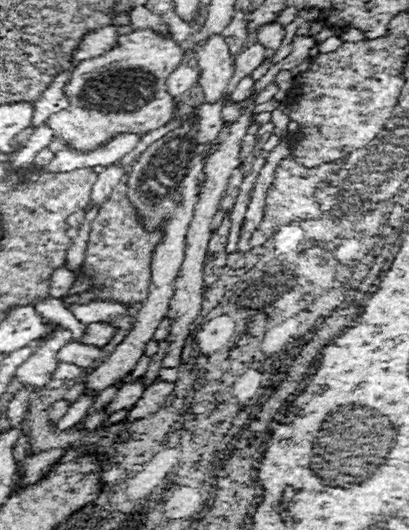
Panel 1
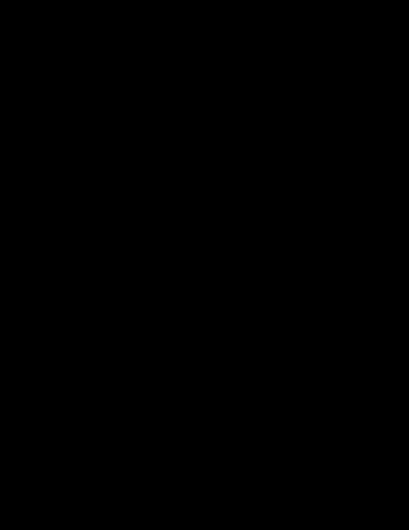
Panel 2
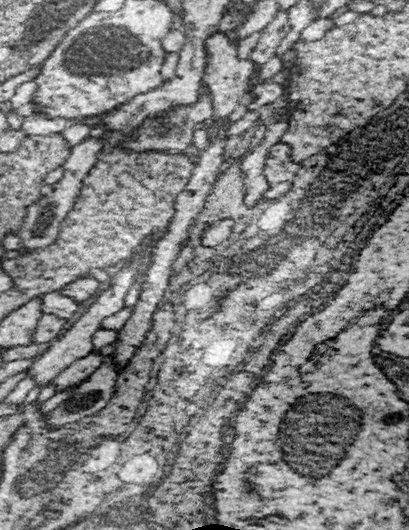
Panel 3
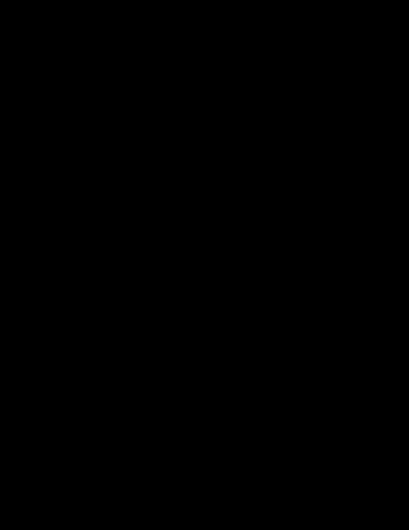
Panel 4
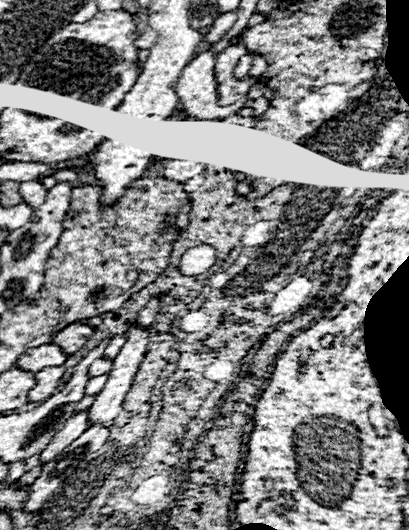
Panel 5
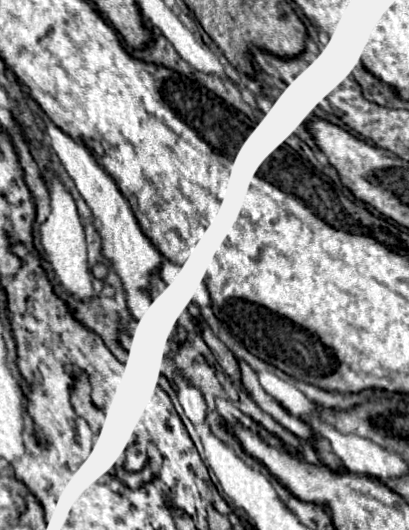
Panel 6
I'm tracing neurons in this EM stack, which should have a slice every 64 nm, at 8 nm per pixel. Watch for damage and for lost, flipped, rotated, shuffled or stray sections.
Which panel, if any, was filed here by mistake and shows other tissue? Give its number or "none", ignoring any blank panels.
6

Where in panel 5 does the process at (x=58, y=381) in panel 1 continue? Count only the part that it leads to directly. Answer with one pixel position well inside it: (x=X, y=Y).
(x=49, y=380)

